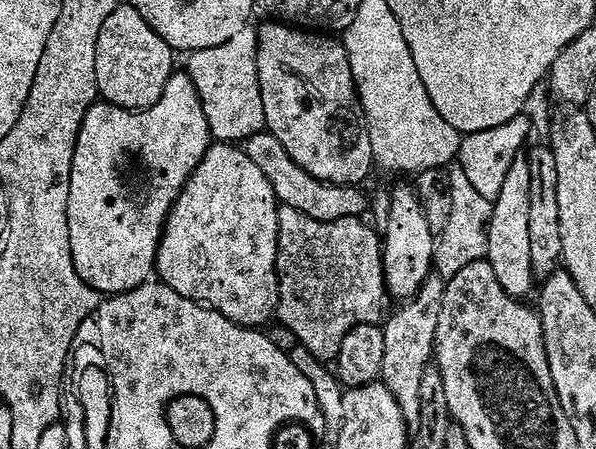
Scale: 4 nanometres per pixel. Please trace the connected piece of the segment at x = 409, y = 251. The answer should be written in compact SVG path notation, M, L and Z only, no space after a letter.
M415 186L396 187L392 191L392 204L388 207L388 228L382 231L382 246L384 249L384 286L387 294L396 301L413 299L418 289L434 271L437 236L432 234L430 221L426 221L426 213L422 209L420 199L416 196Z

